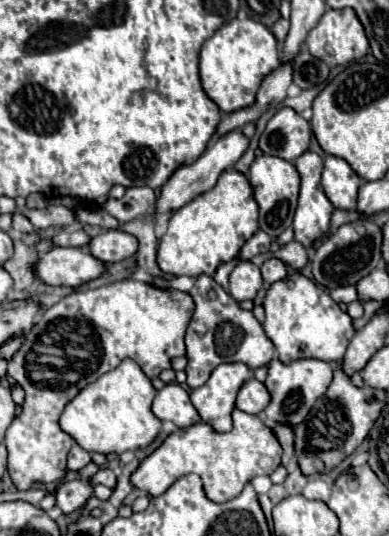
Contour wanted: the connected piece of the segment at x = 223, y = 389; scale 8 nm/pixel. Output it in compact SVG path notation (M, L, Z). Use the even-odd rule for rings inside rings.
M220 364L204 386L192 390L190 400L202 422L210 424L216 432L230 432L234 400L248 378L252 378L252 370L244 364Z

